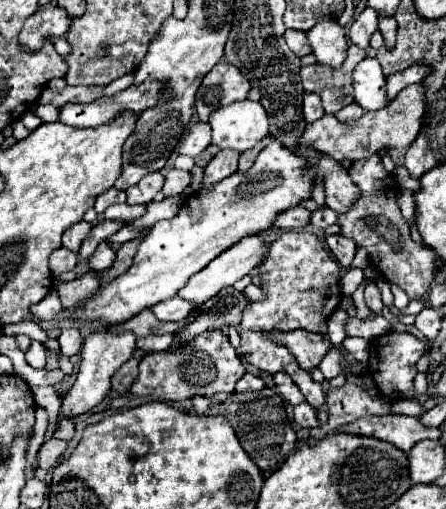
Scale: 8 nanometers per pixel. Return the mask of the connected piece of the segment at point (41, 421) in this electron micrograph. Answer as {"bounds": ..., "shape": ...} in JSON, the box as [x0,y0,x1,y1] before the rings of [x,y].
{"bounds":[25,405,48,480],"shape":[[[39,405],[35,408],[35,424],[33,427],[33,437],[27,452],[27,469],[25,477],[27,480],[32,479],[35,476],[35,469],[33,466],[34,459],[37,456],[37,452],[43,443],[44,435],[48,425],[48,415],[46,411]]]}

